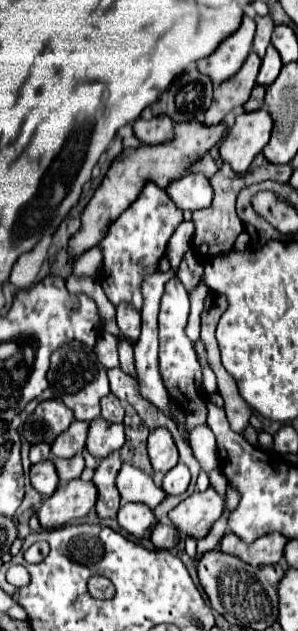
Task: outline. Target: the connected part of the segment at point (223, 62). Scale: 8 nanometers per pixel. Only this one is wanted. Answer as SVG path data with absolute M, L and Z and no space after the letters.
M244 16L242 26L234 34L230 34L226 40L222 40L208 58L202 58L196 62L198 70L202 74L210 76L212 82L216 82L216 84L232 78L240 70L242 62L246 60L246 56L252 50L254 30L256 30L254 20L250 16Z

